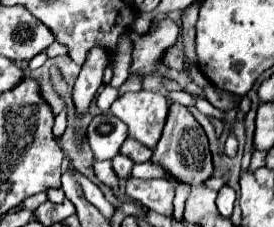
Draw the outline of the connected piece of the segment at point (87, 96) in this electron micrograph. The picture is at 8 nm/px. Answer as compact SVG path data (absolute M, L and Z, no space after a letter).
M95 46L95 50L89 52L89 58L81 66L81 74L77 76L73 86L73 102L79 114L87 110L95 92L103 84L103 72L107 66L109 66L109 54L105 54L105 50L99 50L99 46Z

